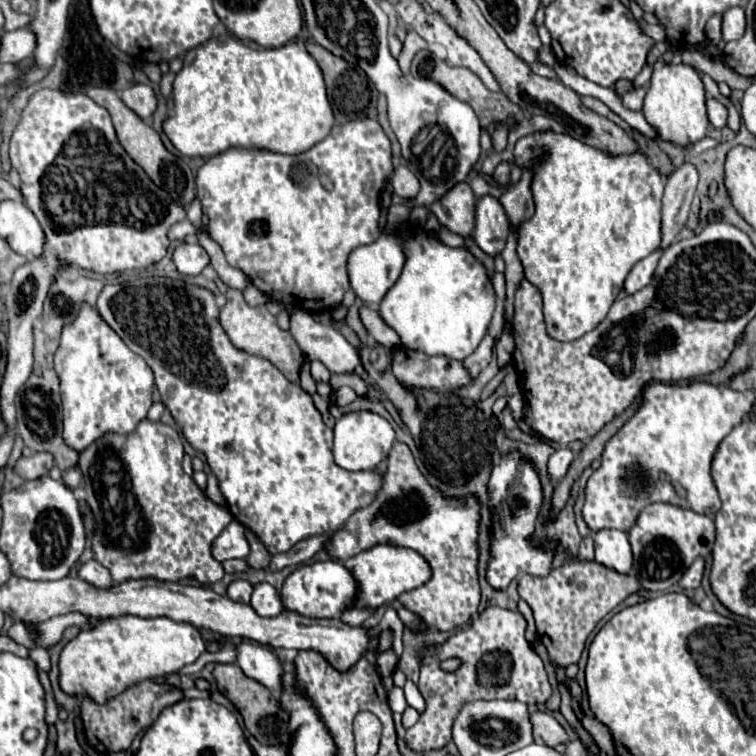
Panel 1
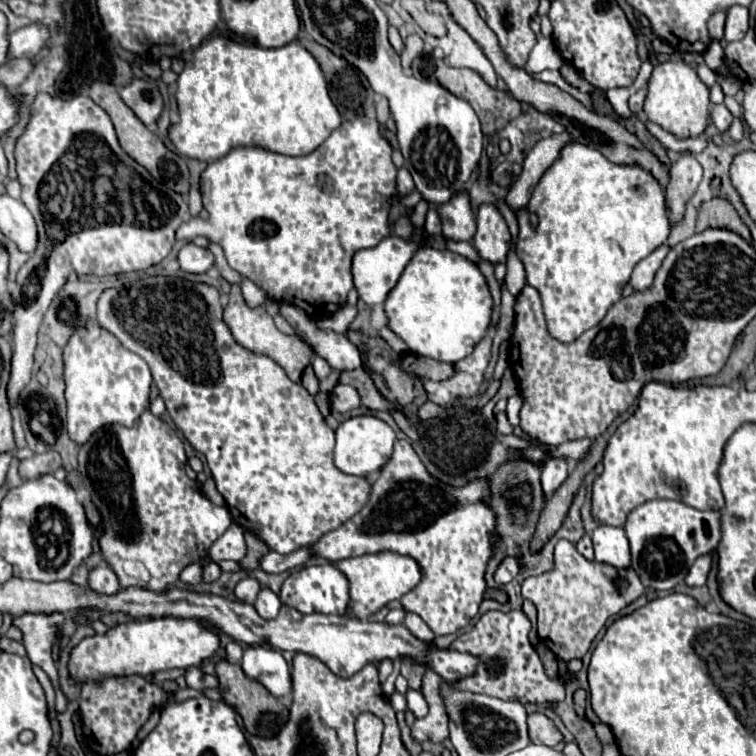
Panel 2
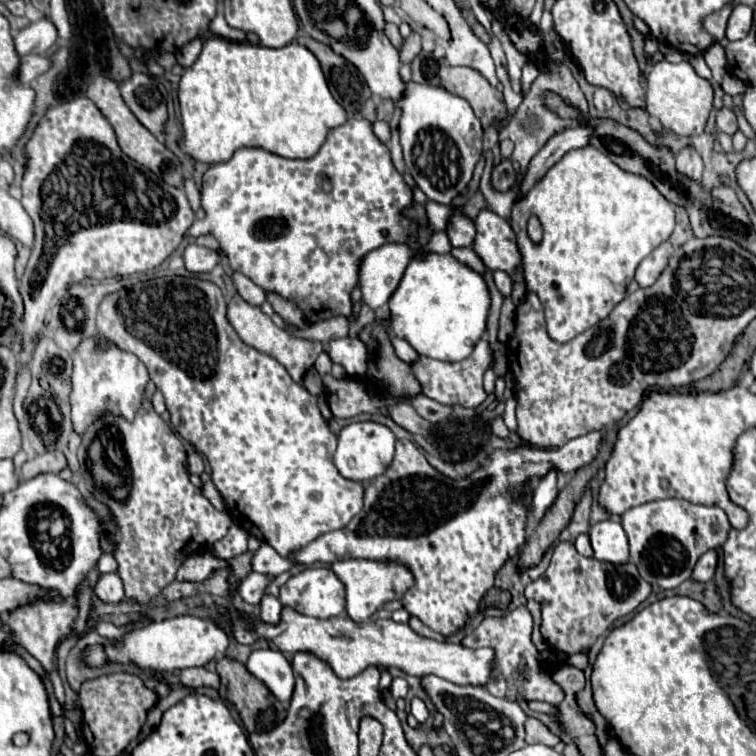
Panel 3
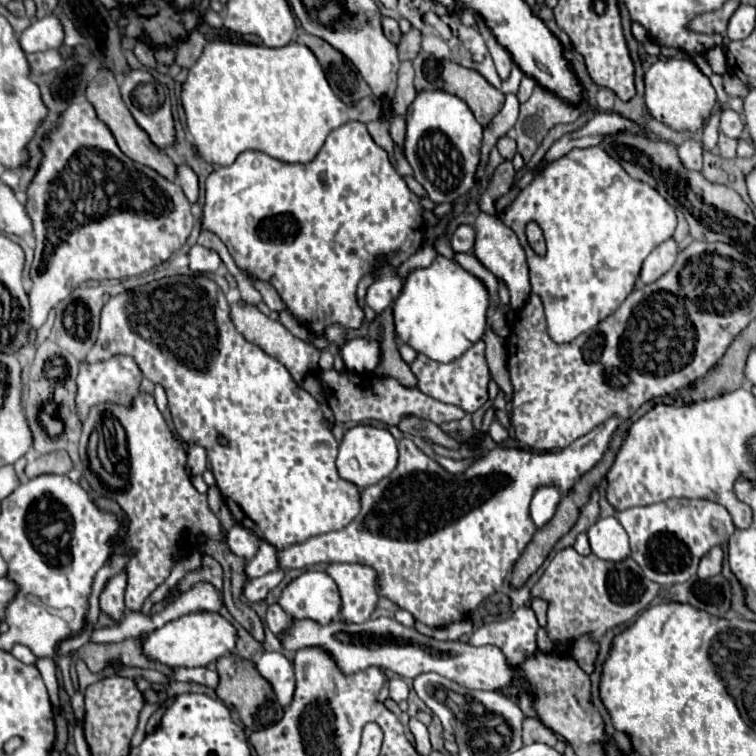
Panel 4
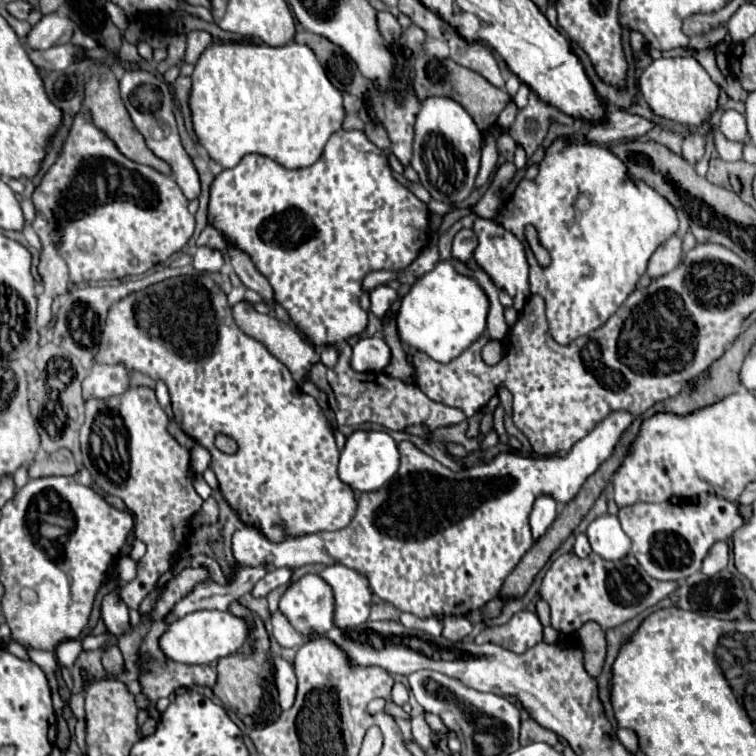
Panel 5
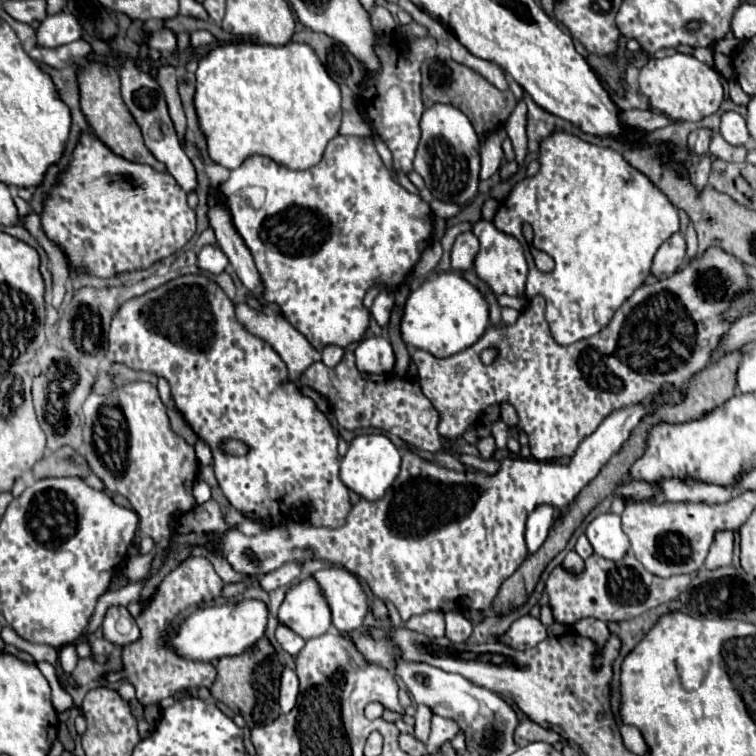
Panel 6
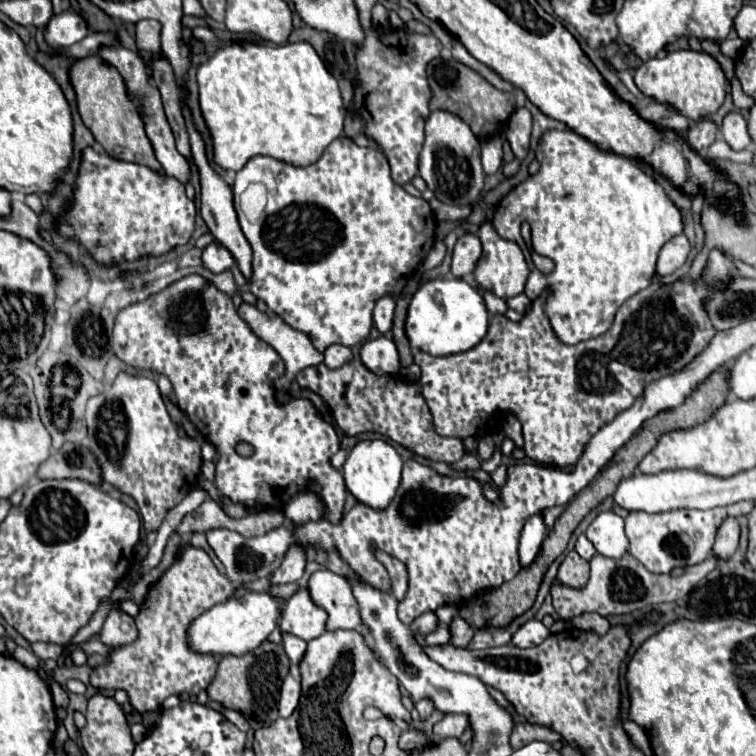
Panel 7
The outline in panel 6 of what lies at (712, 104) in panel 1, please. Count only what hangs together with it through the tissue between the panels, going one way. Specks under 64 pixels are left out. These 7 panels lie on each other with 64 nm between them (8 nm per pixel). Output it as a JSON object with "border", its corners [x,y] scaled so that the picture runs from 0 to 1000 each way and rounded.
{"border":[[[958,148],[958,151],[955,151],[952,177],[955,177],[958,185],[966,188],[968,193],[984,193],[984,190],[989,190],[989,185],[992,185],[989,169],[987,169],[987,159],[984,159],[976,148]]]}

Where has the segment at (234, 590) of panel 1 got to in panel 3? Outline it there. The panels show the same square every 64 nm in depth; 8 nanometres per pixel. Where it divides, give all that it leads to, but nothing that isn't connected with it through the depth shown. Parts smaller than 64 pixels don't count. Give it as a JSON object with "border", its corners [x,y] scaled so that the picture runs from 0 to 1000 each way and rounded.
{"border":[[[331,757],[331,759],[320,767],[320,775],[315,775],[315,786],[320,788],[323,796],[328,796],[328,799],[341,799],[341,794],[349,788],[349,780],[352,780],[354,770],[357,770],[354,762],[341,759],[341,757]]]}

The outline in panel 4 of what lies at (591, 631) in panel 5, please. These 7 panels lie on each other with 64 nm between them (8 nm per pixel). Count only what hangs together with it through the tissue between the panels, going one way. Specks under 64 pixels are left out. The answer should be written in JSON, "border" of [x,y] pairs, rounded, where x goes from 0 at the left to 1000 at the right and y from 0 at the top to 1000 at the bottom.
{"border":[[[770,841],[759,849],[757,854],[757,870],[762,873],[762,878],[780,892],[786,886],[786,873],[788,873],[788,862],[791,862],[791,852],[783,849],[778,841]]]}

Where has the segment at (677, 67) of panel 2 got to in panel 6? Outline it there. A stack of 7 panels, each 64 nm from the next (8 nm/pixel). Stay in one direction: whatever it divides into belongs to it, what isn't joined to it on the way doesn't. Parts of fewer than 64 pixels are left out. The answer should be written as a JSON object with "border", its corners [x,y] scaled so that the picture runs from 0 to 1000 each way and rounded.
{"border":[[[889,71],[881,77],[860,77],[857,85],[847,93],[844,103],[847,119],[857,127],[860,140],[886,159],[926,161],[929,156],[944,151],[952,143],[958,119],[947,93],[937,90],[913,71]]]}

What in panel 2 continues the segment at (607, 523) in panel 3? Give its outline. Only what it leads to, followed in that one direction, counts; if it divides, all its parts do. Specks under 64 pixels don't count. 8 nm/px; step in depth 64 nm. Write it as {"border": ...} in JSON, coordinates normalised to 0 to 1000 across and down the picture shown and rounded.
{"border":[[[794,693],[783,706],[783,717],[791,743],[812,751],[833,749],[833,722],[828,720],[828,704],[823,698]]]}

